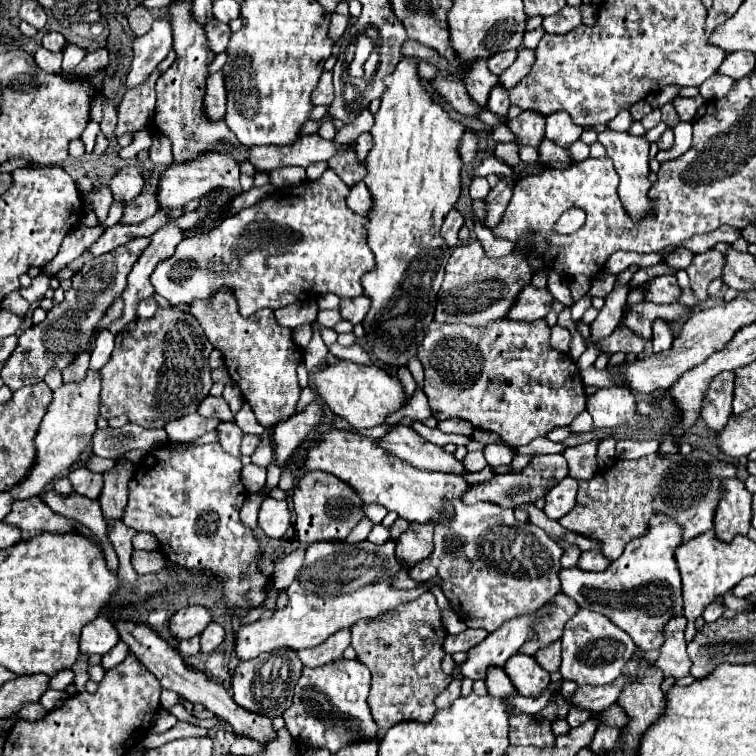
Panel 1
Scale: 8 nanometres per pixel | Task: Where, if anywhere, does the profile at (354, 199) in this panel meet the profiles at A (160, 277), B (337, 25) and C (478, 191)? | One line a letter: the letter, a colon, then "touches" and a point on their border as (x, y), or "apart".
A: touches (351, 208)
B: apart
C: apart

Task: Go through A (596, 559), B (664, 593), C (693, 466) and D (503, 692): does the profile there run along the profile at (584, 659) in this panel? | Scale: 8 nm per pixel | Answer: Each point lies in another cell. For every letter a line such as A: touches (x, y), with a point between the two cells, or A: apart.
A: apart
B: touches (613, 623)
C: apart
D: apart

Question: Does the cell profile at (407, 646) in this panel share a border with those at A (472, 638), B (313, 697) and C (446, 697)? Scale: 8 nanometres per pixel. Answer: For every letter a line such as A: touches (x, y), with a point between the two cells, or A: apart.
A: touches (444, 644)
B: touches (368, 695)
C: touches (438, 693)

